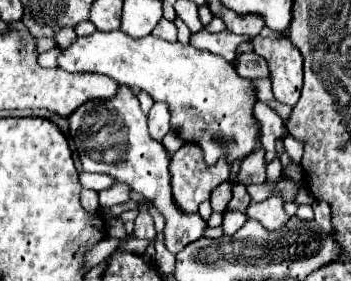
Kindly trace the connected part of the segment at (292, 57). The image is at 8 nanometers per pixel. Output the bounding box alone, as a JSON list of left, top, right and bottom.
[253,36,303,106]

